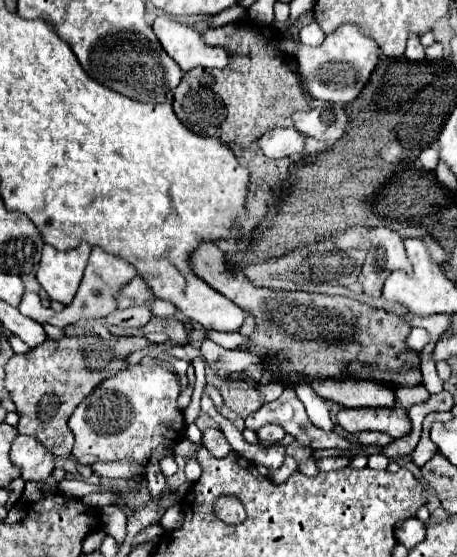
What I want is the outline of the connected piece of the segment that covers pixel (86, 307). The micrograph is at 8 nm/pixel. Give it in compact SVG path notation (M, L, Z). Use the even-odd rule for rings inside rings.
M93 248L91 258L89 258L87 268L85 268L85 274L83 274L83 280L81 280L81 286L79 286L79 292L77 292L75 300L63 312L57 314L51 308L43 308L41 302L39 302L39 296L35 292L25 292L25 296L23 296L21 304L19 304L19 312L31 316L33 320L37 320L41 324L49 322L49 324L53 324L57 328L65 328L69 324L75 324L79 318L103 318L103 316L111 314L113 310L117 310L115 294L127 282L131 282L131 278L135 278L135 276L137 276L137 272L135 272L135 268L127 260L111 256L111 254L103 252L101 248Z

